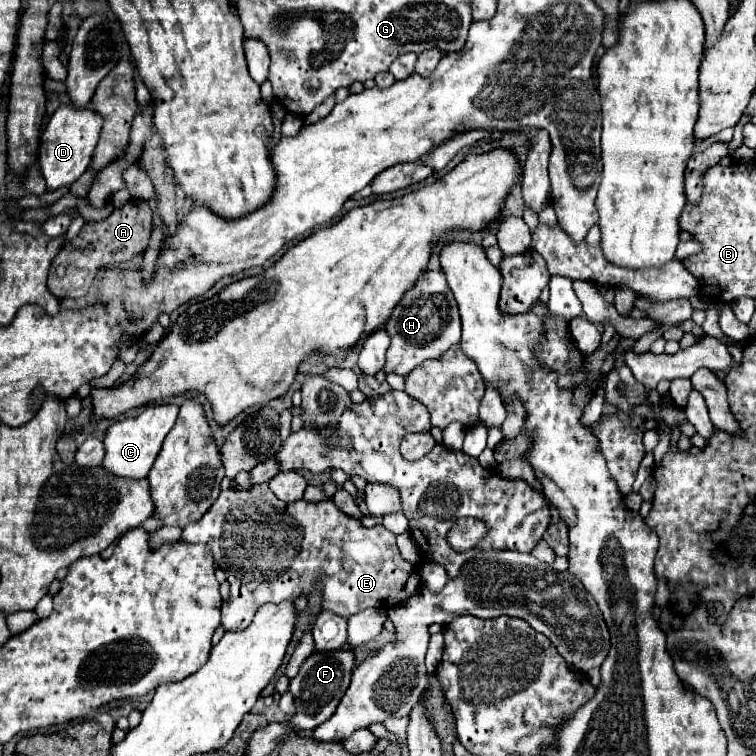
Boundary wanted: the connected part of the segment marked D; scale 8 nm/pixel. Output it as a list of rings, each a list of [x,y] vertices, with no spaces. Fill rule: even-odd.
[[[59,106],[51,116],[47,128],[41,134],[39,162],[41,172],[47,182],[47,190],[55,190],[59,186],[73,184],[89,166],[95,144],[99,140],[99,128],[103,126],[103,118],[91,108],[75,108],[75,106]]]

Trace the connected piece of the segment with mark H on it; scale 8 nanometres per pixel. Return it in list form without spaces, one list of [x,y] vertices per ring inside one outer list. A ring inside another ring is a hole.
[[[425,270],[423,276],[409,288],[399,304],[393,308],[389,322],[385,324],[385,330],[391,338],[391,346],[387,350],[387,362],[385,372],[395,372],[401,376],[407,376],[411,368],[423,364],[425,360],[439,358],[443,352],[447,352],[449,346],[459,344],[461,340],[461,318],[455,304],[455,298],[451,296],[451,290],[447,288],[445,276],[441,270]],[[437,296],[437,306],[431,298]]]

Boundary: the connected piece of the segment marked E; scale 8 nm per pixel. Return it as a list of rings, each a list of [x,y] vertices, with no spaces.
[[[267,484],[253,486],[245,492],[235,488],[221,490],[219,500],[209,508],[209,512],[205,512],[197,522],[183,528],[181,540],[193,544],[207,544],[213,552],[215,562],[227,574],[231,590],[229,598],[221,604],[221,624],[225,626],[225,630],[247,628],[261,604],[279,604],[281,600],[295,600],[303,590],[309,594],[315,582],[321,582],[323,586],[323,608],[343,618],[351,618],[353,614],[371,606],[377,608],[377,604],[379,610],[399,606],[407,602],[421,586],[417,566],[401,558],[399,548],[395,544],[395,536],[381,524],[365,528],[359,520],[347,516],[341,508],[337,508],[333,500],[323,500],[317,504],[309,504],[305,500],[283,504],[283,500],[279,500]]]

